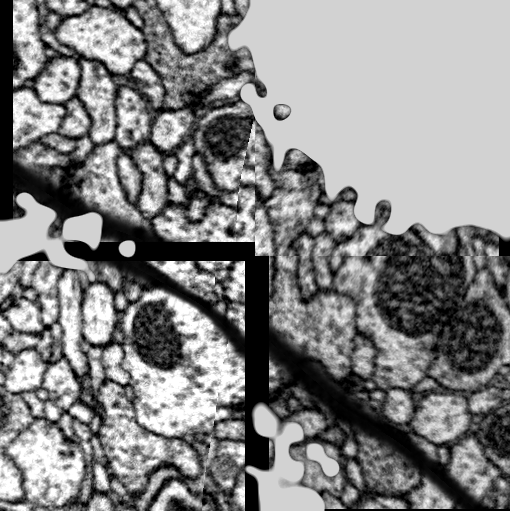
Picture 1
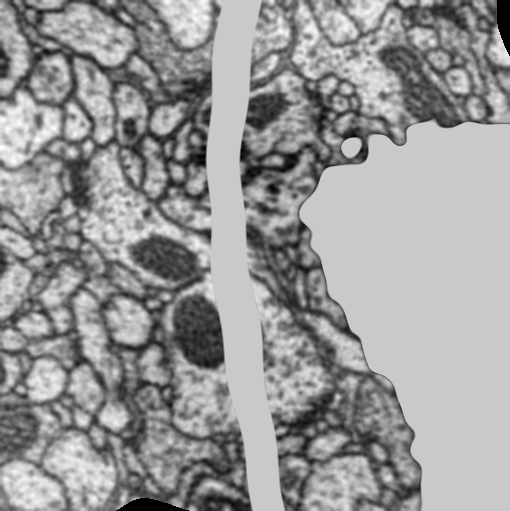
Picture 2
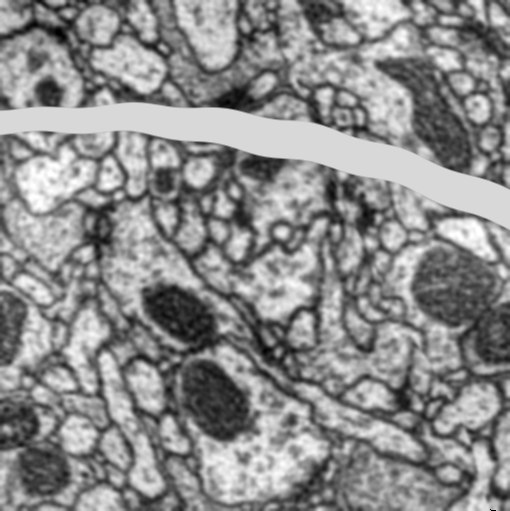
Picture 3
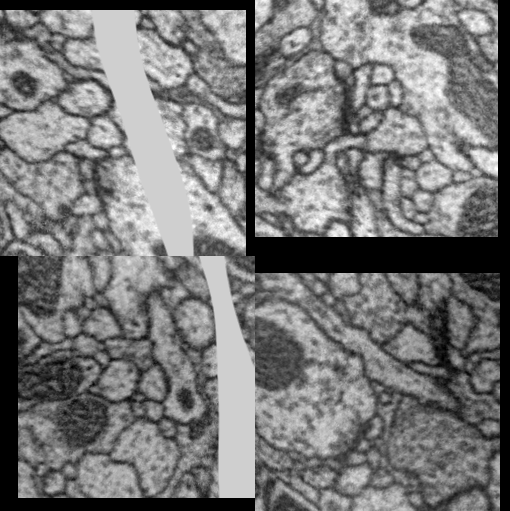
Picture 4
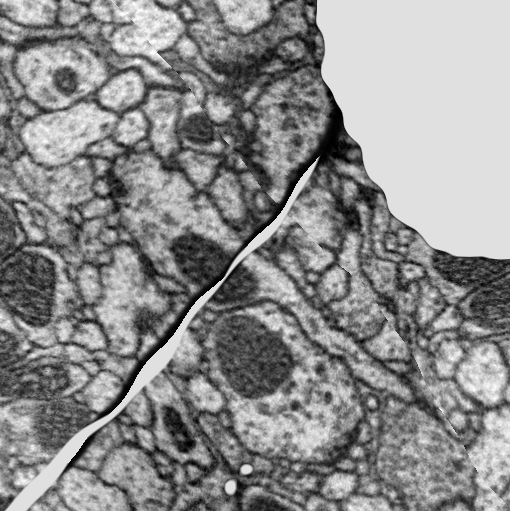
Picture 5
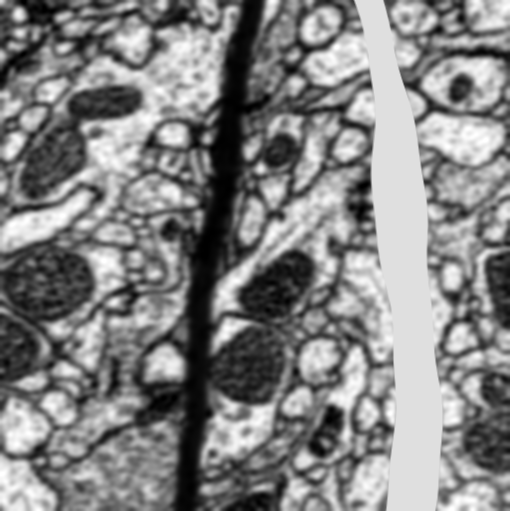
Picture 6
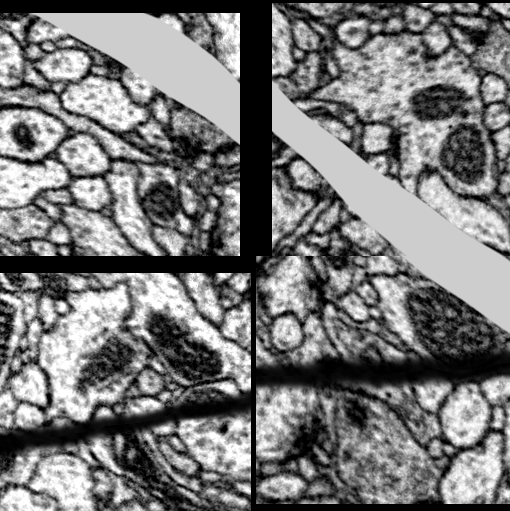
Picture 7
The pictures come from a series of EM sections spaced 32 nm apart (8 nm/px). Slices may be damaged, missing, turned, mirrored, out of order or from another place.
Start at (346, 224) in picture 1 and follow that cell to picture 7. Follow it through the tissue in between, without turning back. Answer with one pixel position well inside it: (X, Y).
(379, 262)

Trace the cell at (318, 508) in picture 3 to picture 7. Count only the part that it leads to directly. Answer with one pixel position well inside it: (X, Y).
(286, 485)

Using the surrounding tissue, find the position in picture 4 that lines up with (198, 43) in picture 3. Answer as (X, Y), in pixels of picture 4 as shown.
(225, 37)

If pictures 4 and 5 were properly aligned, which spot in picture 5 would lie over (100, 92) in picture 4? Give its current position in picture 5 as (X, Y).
(136, 79)

